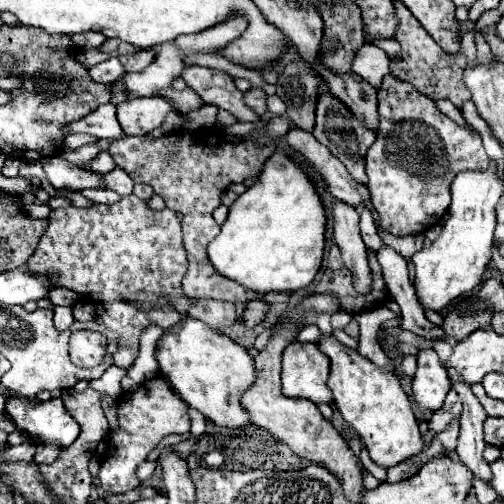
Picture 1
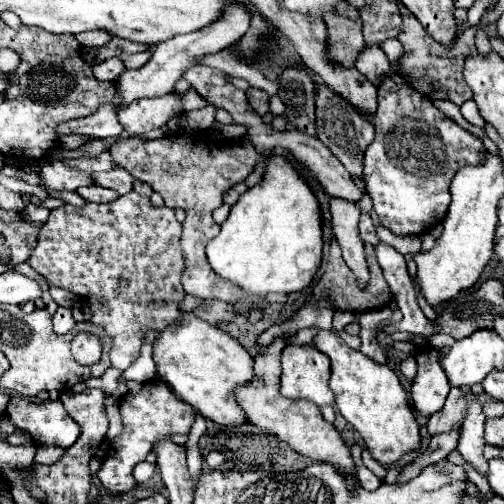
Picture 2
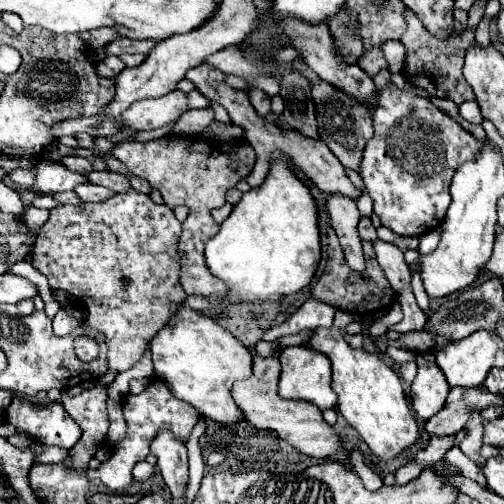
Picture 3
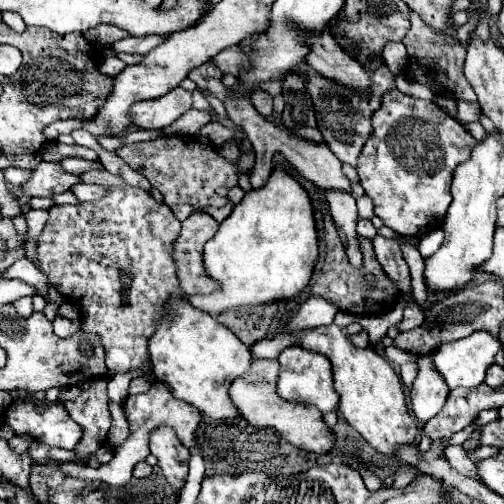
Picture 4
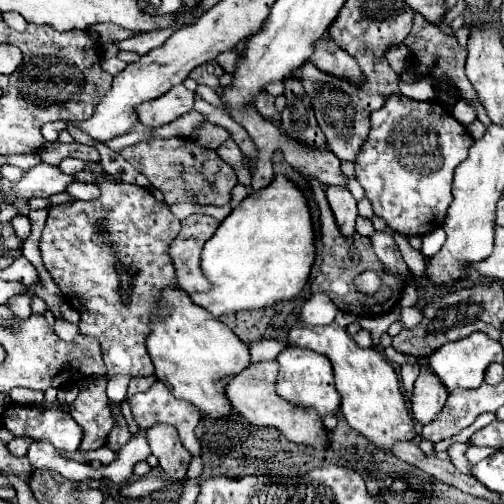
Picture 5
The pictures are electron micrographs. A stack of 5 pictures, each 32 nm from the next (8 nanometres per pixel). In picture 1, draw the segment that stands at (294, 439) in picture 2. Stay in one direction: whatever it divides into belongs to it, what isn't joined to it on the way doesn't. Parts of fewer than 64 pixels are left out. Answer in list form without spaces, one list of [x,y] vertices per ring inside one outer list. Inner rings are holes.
[[[324,292],[324,294],[310,294],[306,298],[302,298],[302,302],[292,308],[276,326],[274,332],[268,340],[268,344],[254,356],[256,362],[256,384],[244,392],[242,396],[242,404],[244,408],[250,412],[252,416],[252,424],[256,424],[258,428],[270,432],[274,438],[278,438],[280,442],[288,444],[290,450],[300,456],[306,458],[318,466],[324,466],[332,472],[332,476],[340,482],[342,486],[342,494],[346,496],[346,500],[350,502],[360,502],[362,500],[362,478],[364,478],[364,466],[362,462],[354,456],[354,452],[350,450],[348,442],[340,436],[340,432],[320,414],[318,406],[302,400],[302,398],[288,398],[282,394],[280,390],[280,360],[282,360],[282,350],[296,342],[298,330],[304,326],[304,318],[308,314],[334,314],[340,312],[340,302],[332,292]]]

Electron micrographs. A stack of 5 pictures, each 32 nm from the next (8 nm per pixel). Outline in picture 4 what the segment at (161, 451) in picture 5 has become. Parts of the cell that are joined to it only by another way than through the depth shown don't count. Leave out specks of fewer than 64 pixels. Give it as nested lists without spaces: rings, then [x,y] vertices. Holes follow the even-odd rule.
[[[156,428],[150,436],[150,452],[158,458],[158,466],[168,484],[180,492],[188,476],[188,448],[178,440],[172,428]]]

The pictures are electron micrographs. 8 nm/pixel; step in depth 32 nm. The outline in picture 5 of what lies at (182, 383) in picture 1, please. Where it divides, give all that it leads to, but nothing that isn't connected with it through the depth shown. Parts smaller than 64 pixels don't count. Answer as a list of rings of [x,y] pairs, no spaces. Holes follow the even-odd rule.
[[[180,288],[164,290],[162,302],[156,308],[156,316],[152,316],[152,332],[148,336],[146,348],[154,364],[154,376],[160,382],[168,384],[170,392],[176,398],[194,404],[202,414],[212,418],[226,418],[234,412],[232,404],[226,398],[226,384],[230,382],[230,378],[234,378],[236,374],[240,374],[250,366],[248,346],[226,324],[216,320],[212,314],[208,314],[208,310],[192,304],[190,296],[184,294],[184,290]]]

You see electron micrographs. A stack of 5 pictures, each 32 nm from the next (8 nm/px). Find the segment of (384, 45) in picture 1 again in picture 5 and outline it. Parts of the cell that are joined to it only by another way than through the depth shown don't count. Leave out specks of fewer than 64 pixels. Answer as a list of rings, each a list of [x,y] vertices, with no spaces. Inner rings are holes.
[[[404,43],[392,46],[385,56],[391,66],[391,68],[397,74],[401,74],[404,71],[405,62],[410,56],[409,50]]]

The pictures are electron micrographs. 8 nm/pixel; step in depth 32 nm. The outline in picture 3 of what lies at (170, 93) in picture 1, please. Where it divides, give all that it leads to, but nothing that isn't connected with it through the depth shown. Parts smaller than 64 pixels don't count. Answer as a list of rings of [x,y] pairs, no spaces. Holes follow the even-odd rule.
[[[192,90],[188,92],[188,108],[189,109],[204,109],[210,106],[208,98],[204,98],[198,90]]]

